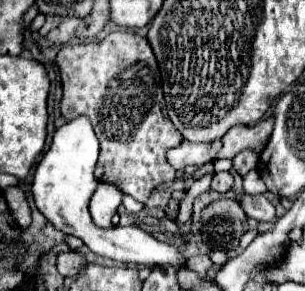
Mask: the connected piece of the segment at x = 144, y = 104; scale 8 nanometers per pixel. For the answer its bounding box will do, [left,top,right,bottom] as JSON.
[57,31,183,201]

